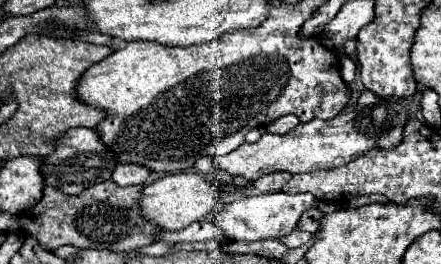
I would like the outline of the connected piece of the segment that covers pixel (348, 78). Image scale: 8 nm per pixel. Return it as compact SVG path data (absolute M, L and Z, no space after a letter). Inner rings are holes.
M344 55L340 59L340 71L342 71L342 79L346 83L352 83L356 79L356 75L358 75L358 67L356 67L356 63L348 55Z

